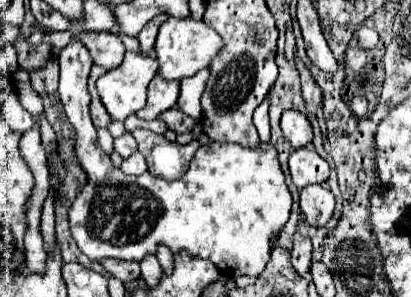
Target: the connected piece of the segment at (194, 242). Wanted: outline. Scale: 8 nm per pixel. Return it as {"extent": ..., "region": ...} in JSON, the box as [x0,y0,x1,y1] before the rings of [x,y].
{"extent":[58,23,292,279],"region":[[[76,23],[76,27],[72,27],[70,31],[74,35],[74,41],[68,43],[58,57],[60,63],[58,95],[66,119],[76,133],[74,151],[78,163],[88,175],[86,185],[74,197],[68,209],[70,233],[78,249],[92,261],[102,261],[106,257],[112,257],[112,259],[140,263],[146,255],[156,255],[158,245],[166,245],[172,251],[172,255],[184,251],[190,257],[210,259],[224,275],[230,275],[232,279],[240,275],[258,277],[264,271],[270,257],[270,237],[284,227],[292,205],[292,197],[284,183],[284,173],[280,169],[276,149],[270,143],[262,143],[258,149],[246,149],[236,143],[206,143],[196,151],[182,179],[164,181],[160,177],[154,177],[152,173],[142,173],[138,177],[122,173],[112,165],[110,157],[100,149],[96,141],[96,127],[92,125],[88,113],[90,95],[86,89],[86,79],[94,61],[88,49],[78,41],[78,35],[84,33],[86,29]]]}

